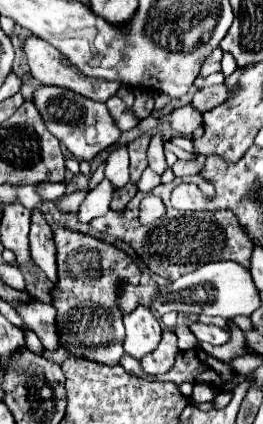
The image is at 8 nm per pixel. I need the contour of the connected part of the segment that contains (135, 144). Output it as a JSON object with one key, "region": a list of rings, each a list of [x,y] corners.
{"region":[[[140,135],[138,139],[130,141],[128,143],[128,151],[130,151],[130,177],[132,177],[132,183],[136,183],[142,175],[142,171],[148,167],[148,161],[146,161],[146,147],[148,147],[148,141],[150,141],[150,135]]]}

